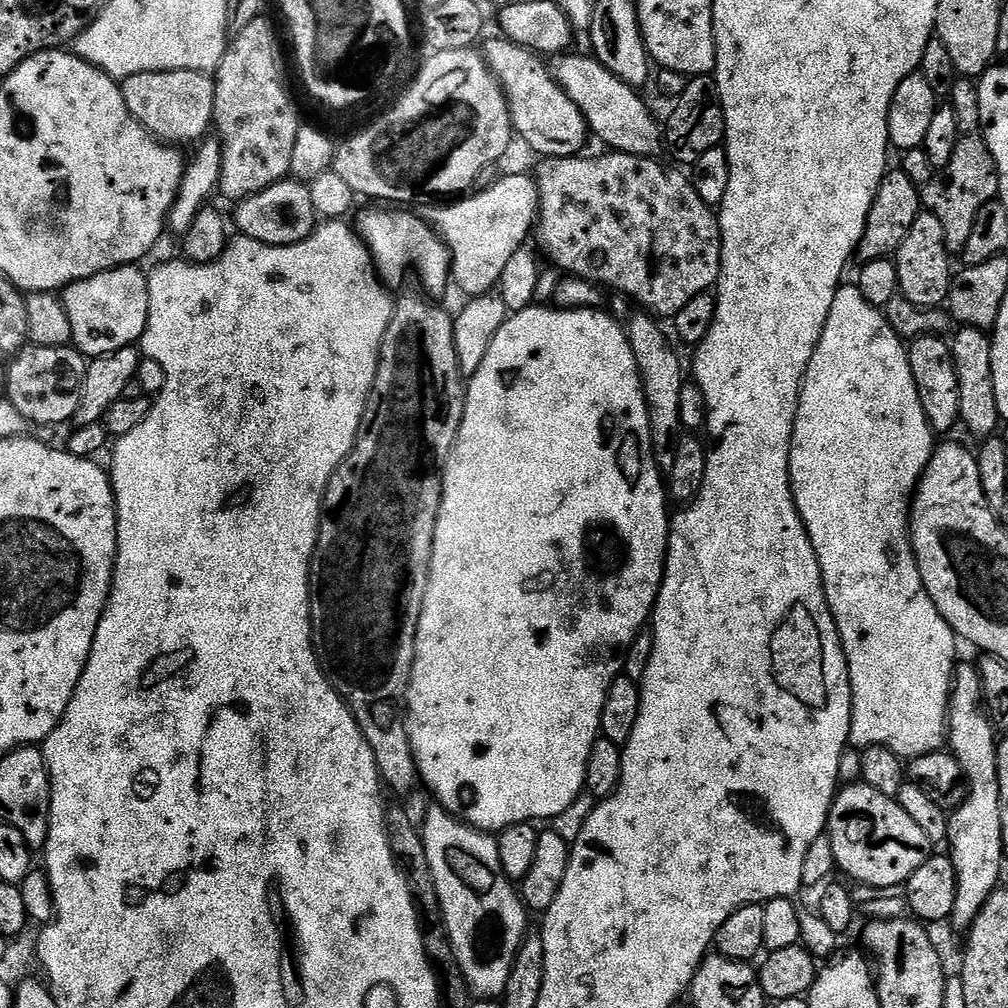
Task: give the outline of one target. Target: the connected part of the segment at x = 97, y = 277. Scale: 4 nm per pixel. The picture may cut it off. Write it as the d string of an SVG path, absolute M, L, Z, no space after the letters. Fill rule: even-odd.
M127 264L124 268L106 270L102 274L94 274L90 278L82 278L62 289L62 299L66 306L66 314L70 318L71 347L77 348L86 358L95 358L114 354L114 350L131 348L139 345L144 337L146 322L150 314L150 290L145 269L135 264Z

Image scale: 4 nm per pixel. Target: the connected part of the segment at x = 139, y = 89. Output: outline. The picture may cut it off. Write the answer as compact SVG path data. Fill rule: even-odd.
M170 70L134 74L120 84L120 89L130 114L146 131L169 146L185 146L203 141L213 127L215 85L209 73Z

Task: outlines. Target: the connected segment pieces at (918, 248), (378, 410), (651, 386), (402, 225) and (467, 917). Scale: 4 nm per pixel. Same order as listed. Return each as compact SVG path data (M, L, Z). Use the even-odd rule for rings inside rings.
M926 210L920 211L910 226L910 234L902 242L895 254L900 296L907 299L918 309L939 309L948 303L948 291L952 289L954 267L953 253L946 246L946 233L942 231L942 222Z
M424 294L420 296L404 296L393 307L392 316L390 318L390 326L384 335L384 341L380 347L380 365L376 368L376 377L372 383L372 393L368 395L368 404L364 408L364 417L360 423L360 429L356 435L354 446L350 450L350 454L338 466L338 470L334 470L334 474L328 483L328 489L324 492L324 507L320 509L320 533L316 539L316 549L312 555L312 570L308 574L308 594L312 597L312 643L316 646L316 659L320 661L324 673L328 675L328 681L336 687L336 692L348 704L348 709L354 714L354 718L358 722L358 726L362 730L362 734L366 738L366 742L370 746L370 750L374 754L374 762L378 766L378 774L382 781L383 787L388 788L396 796L408 796L415 790L416 784L418 788L418 781L420 780L420 771L416 765L416 759L412 753L410 746L410 734L408 733L408 722L406 719L406 705L408 702L408 684L412 681L412 667L414 666L414 654L416 653L416 631L418 630L418 622L422 614L422 606L426 598L426 590L428 589L428 571L432 565L432 547L434 546L434 530L438 522L438 514L440 513L440 499L444 493L444 466L447 461L449 453L452 451L454 442L458 438L458 430L462 426L462 418L464 417L464 398L466 395L466 380L460 374L460 367L458 366L458 354L454 350L454 326L452 325L453 317L448 316L448 312L444 308L439 308L439 303L430 302L429 297Z
M643 310L637 313L632 325L627 325L626 331L630 350L634 354L634 362L640 371L644 397L648 403L652 453L661 473L666 474L674 466L674 458L678 455L678 442L682 435L682 425L678 418L678 401L682 395L682 386L686 383L686 364L685 361L684 364L680 361L680 356L672 349L667 334L660 329L661 321Z
M368 206L360 216L358 235L372 254L379 279L385 285L400 284L404 275L413 268L424 283L423 291L429 297L440 298L450 288L452 275L452 253L448 251L437 229L427 219L415 216L412 210L392 210L387 212L384 206Z
M439 806L424 816L422 835L426 846L426 858L430 862L430 874L434 874L434 886L438 890L438 902L444 915L444 929L448 932L448 941L452 943L452 953L456 956L469 989L480 998L500 998L510 982L514 958L529 931L530 913L523 899L514 887L513 881L502 870L502 858L498 858L497 837L481 832L470 824L465 824L458 816Z

